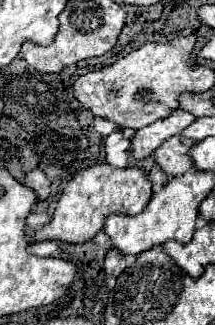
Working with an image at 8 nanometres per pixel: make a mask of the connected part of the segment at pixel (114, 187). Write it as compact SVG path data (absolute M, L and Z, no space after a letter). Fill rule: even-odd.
M93 165L89 169L79 171L69 181L65 193L59 199L53 219L35 233L35 241L47 241L47 239L65 243L91 241L103 229L103 223L111 213L139 215L147 207L151 197L153 197L153 185L143 169L137 167L117 169L111 165Z

